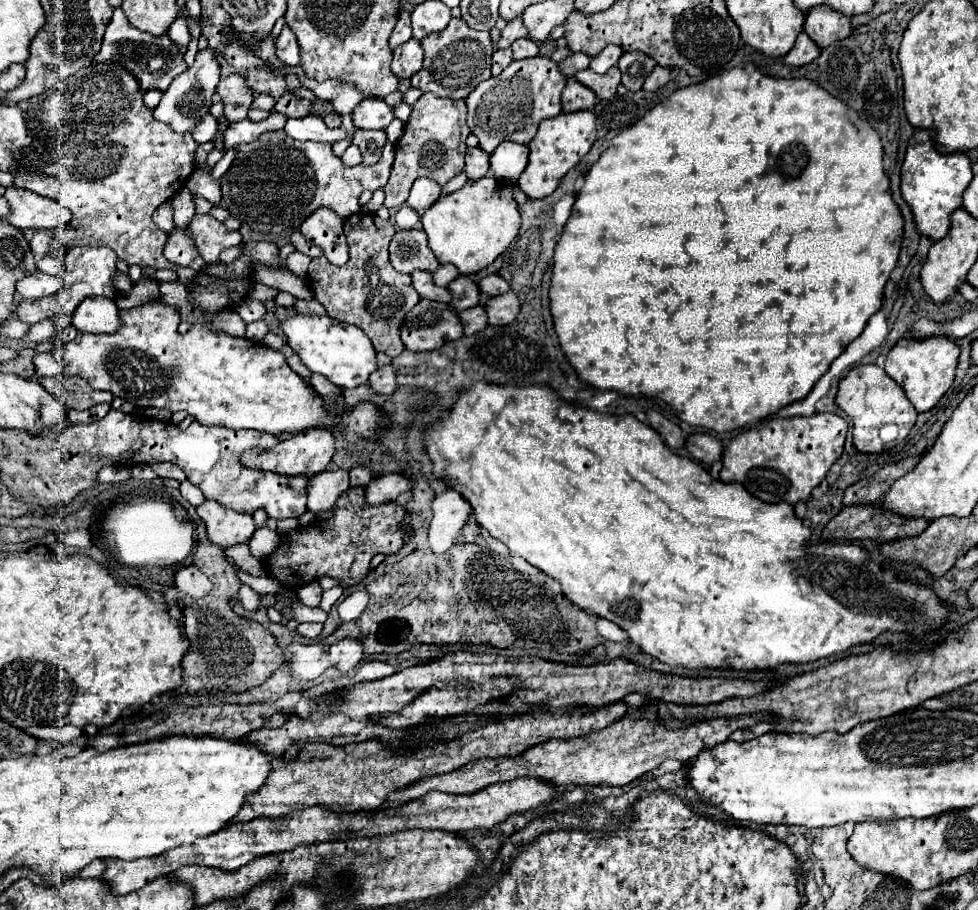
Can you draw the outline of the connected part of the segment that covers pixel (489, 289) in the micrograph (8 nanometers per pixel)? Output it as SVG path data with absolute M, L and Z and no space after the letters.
M489 274L479 282L479 288L487 296L497 296L497 294L505 294L509 290L509 284L499 274Z

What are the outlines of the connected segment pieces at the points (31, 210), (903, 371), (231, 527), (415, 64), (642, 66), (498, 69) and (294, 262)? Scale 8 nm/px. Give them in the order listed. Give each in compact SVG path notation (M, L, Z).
M9 186L3 198L9 202L9 216L5 220L17 230L61 228L71 220L71 212L61 202L29 190Z
M931 336L925 340L901 338L885 358L885 372L907 392L917 412L931 410L939 398L951 388L959 358L959 346L947 336Z
M205 500L201 506L197 506L197 514L207 526L209 542L223 550L235 544L247 544L255 532L251 514L239 514L213 500Z
M411 38L393 50L391 70L399 78L411 78L415 72L421 70L421 64L423 64L423 52L419 40Z
M625 52L619 58L619 68L621 68L621 74L623 74L623 86L631 92L641 90L645 78L651 74L651 70L655 66L657 66L657 62L649 54Z
M507 48L507 50L497 50L497 52L493 54L493 66L491 66L493 76L499 76L511 62L513 62L513 52L511 52L511 48Z
M295 250L295 252L291 252L291 254L289 254L289 258L287 258L287 262L285 262L285 268L289 268L293 274L297 274L297 276L303 276L303 278L305 278L309 262L311 262L311 258L309 258L309 256L305 256L305 254L301 254L301 252L297 252L297 250Z

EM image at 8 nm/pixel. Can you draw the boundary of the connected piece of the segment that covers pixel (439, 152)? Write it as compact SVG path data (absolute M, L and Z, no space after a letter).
M423 94L415 104L409 120L405 122L403 136L395 144L395 162L391 168L389 182L385 186L385 206L401 208L409 196L411 184L425 176L439 186L447 184L457 176L465 166L467 136L471 134L467 126L467 104L465 100L449 100L429 94Z

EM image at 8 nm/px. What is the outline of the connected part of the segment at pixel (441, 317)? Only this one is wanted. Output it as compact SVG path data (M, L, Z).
M419 300L401 326L401 340L413 352L437 350L461 336L463 324L459 314L449 304L437 304L433 300Z

